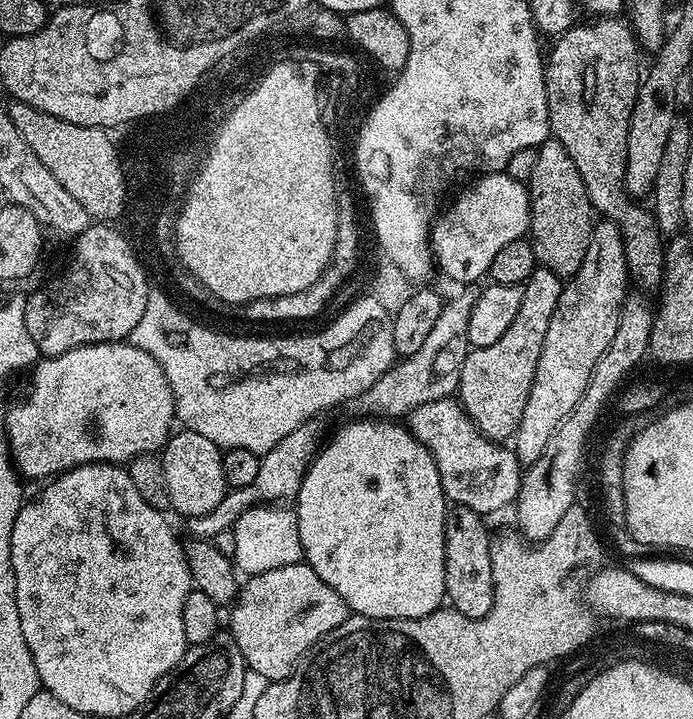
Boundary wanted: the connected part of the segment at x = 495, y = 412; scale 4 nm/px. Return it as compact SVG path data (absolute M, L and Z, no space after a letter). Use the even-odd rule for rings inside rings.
M535 268L524 284L522 306L514 322L510 322L506 334L502 334L502 338L491 346L472 348L461 364L459 402L464 407L464 413L488 440L508 442L516 435L516 427L522 418L522 410L526 410L526 398L534 382L534 370L546 342L546 330L550 330L564 285L565 281L548 268Z

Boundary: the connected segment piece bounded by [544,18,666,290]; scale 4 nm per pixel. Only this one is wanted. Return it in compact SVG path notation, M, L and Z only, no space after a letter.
M592 18L587 21L589 24L577 22L572 25L569 32L564 32L561 36L555 37L552 53L547 53L546 63L544 65L544 85L546 86L546 102L548 103L548 127L551 135L558 142L562 142L562 146L566 146L566 154L570 154L574 166L578 166L578 174L582 174L582 186L586 186L586 194L590 198L593 209L601 217L616 221L616 225L620 228L620 233L624 239L624 249L626 250L626 262L628 263L628 274L633 281L636 280L641 289L655 289L657 285L664 279L664 249L666 247L665 237L660 235L660 230L656 225L656 218L651 211L643 203L637 202L629 196L624 188L624 179L626 178L627 166L627 134L630 130L630 114L634 110L634 98L638 98L638 90L642 79L642 64L640 68L641 49L638 47L636 33L623 19L620 18Z

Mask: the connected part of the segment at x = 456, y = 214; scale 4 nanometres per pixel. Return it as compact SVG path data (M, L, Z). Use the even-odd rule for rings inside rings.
M507 171L489 172L473 180L476 181L469 188L462 189L453 198L452 205L448 209L445 207L432 221L431 241L435 267L439 271L441 268L450 279L457 280L462 284L460 286L470 286L474 280L483 281L498 250L510 242L525 239L532 226L532 207L525 181L510 178Z

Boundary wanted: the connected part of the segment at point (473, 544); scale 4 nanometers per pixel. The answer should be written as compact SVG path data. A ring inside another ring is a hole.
M453 507L448 514L444 549L446 550L446 586L444 595L451 607L457 608L466 618L486 618L494 602L494 578L490 566L492 536L486 525L485 517L474 510Z

